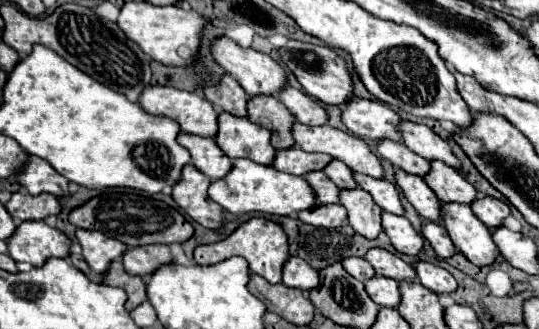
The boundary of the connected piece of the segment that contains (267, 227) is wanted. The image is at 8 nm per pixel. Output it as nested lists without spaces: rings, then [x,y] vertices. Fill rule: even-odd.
[[[251,218],[249,222],[241,224],[229,238],[217,242],[217,244],[207,244],[207,246],[199,246],[195,250],[195,262],[201,266],[211,266],[217,262],[223,262],[225,258],[231,256],[243,256],[253,274],[263,276],[267,282],[271,284],[279,284],[281,282],[281,270],[283,270],[283,262],[287,262],[289,258],[289,242],[287,242],[287,234],[283,232],[283,228],[267,218]]]

